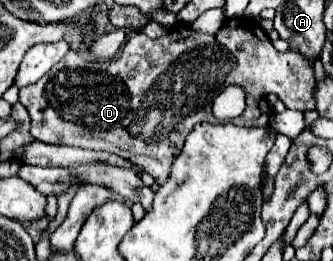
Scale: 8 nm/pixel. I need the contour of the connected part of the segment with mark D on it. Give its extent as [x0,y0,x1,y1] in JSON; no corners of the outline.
[19,18,316,184]

